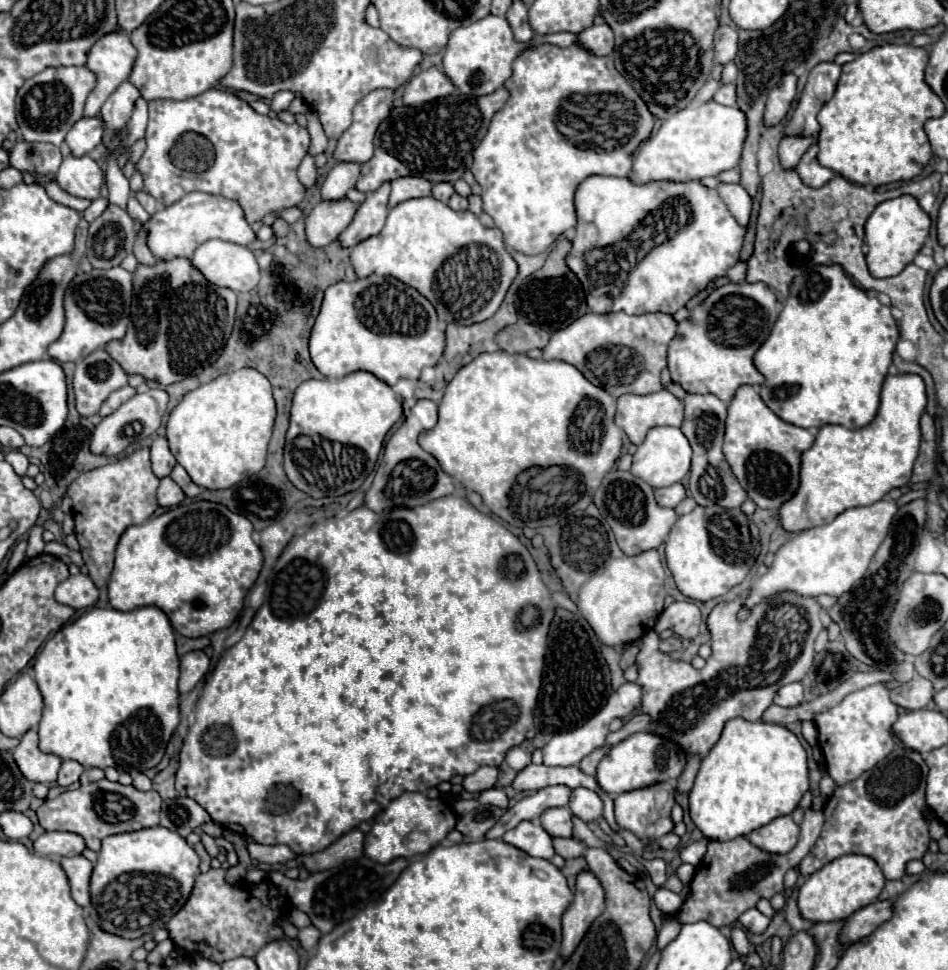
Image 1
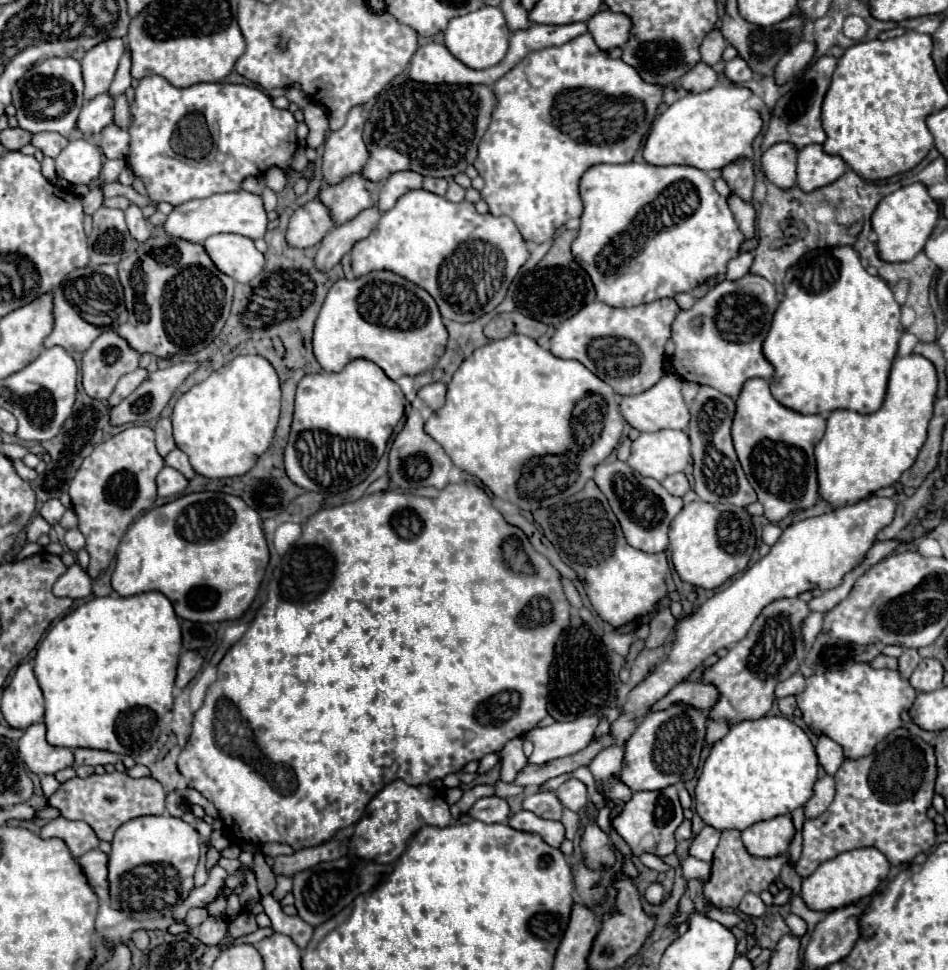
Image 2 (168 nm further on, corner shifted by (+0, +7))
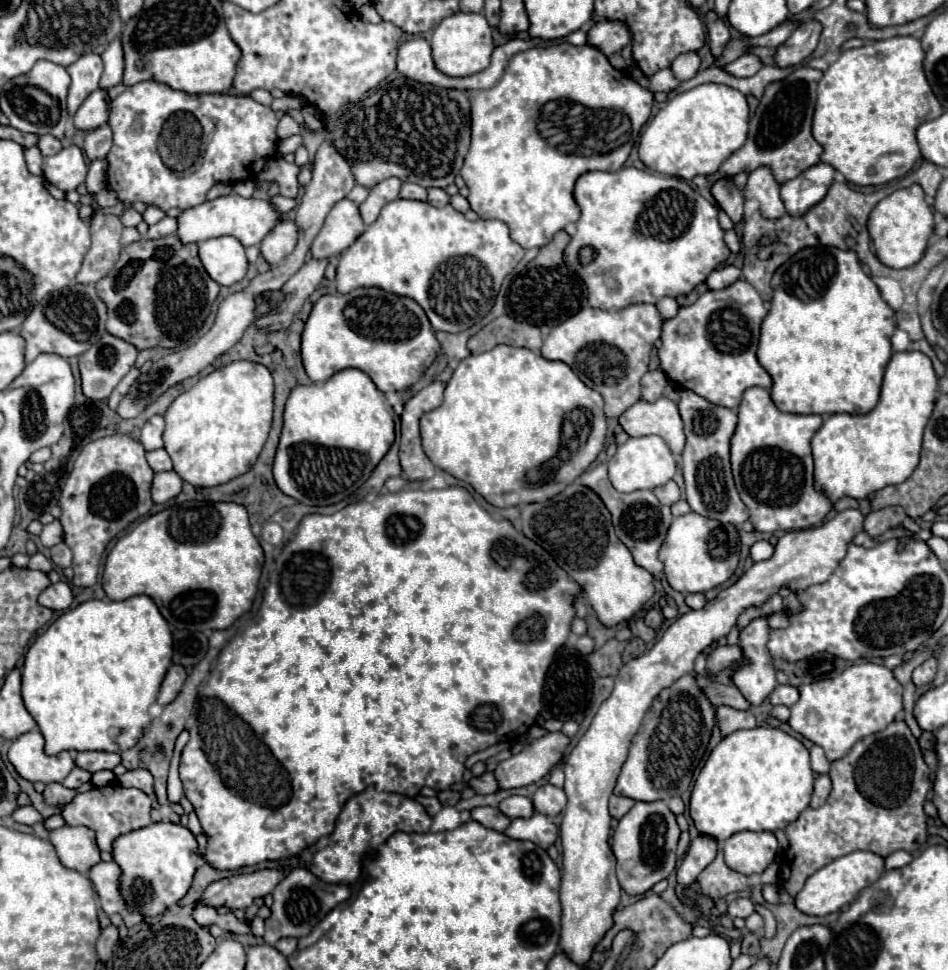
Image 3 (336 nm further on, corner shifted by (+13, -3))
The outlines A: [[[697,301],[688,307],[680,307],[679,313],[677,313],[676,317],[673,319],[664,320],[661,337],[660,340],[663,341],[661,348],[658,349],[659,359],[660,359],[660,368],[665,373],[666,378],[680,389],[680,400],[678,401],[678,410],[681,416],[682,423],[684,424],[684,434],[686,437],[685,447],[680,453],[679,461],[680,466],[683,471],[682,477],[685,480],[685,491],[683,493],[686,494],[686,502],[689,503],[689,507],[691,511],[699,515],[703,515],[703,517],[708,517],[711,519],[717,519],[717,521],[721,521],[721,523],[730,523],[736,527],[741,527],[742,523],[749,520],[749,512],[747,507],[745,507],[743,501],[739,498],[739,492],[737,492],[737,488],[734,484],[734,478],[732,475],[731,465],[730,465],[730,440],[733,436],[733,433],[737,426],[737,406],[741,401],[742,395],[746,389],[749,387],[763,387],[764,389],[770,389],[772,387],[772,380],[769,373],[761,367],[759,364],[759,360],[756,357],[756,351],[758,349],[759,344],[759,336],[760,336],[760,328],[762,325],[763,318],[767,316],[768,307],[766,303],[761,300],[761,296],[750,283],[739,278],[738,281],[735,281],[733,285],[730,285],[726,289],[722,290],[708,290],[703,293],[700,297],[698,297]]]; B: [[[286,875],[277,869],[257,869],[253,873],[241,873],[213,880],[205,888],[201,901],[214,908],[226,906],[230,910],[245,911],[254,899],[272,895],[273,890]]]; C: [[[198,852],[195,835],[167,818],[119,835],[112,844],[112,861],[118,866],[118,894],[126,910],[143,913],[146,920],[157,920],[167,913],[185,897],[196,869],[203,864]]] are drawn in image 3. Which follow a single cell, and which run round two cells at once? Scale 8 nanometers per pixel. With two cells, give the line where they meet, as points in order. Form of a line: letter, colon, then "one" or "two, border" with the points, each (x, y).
A: two, border (680, 390), (690, 389), (715, 404), (727, 406), (735, 410)
B: one
C: one

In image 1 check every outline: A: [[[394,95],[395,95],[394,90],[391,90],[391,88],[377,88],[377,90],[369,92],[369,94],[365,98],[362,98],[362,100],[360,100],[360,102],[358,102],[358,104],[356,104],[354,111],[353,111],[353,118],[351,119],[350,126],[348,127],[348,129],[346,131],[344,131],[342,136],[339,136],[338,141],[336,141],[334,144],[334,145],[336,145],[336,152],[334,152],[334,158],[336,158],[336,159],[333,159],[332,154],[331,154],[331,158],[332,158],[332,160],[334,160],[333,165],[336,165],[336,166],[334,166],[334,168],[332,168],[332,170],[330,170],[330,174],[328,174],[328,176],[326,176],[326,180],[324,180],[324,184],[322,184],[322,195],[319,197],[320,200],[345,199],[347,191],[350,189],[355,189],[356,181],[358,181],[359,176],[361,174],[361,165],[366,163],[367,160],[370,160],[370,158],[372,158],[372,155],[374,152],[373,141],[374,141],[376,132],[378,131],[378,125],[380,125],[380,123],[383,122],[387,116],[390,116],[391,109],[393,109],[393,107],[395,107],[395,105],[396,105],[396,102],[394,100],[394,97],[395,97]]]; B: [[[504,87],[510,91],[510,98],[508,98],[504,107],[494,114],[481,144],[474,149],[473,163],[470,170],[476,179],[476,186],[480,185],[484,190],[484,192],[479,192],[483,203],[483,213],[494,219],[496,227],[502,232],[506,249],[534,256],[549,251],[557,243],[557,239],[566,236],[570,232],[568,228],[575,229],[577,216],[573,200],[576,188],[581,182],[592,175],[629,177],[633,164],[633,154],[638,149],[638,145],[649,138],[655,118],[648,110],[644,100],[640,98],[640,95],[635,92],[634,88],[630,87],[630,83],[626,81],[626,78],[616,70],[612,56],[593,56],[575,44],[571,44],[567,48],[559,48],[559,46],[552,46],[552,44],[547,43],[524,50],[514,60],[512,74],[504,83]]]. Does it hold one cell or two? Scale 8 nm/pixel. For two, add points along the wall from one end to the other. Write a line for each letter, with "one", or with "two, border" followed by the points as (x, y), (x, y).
A: two, border (334, 162), (348, 161), (361, 164)
B: one

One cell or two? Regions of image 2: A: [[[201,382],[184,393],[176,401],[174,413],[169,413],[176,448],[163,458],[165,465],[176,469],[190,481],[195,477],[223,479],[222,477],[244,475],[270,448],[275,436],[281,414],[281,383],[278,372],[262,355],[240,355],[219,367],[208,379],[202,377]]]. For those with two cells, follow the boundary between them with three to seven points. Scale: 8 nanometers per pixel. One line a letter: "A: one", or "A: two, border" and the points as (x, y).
A: two, border (176, 447), (186, 455), (191, 468), (197, 476)

